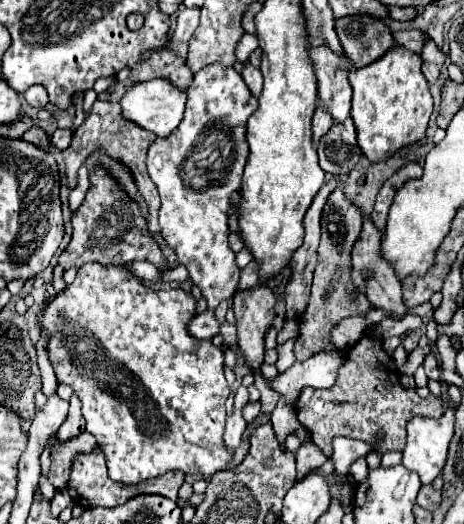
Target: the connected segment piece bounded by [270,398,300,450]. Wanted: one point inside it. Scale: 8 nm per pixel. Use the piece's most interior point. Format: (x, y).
(283, 419)

